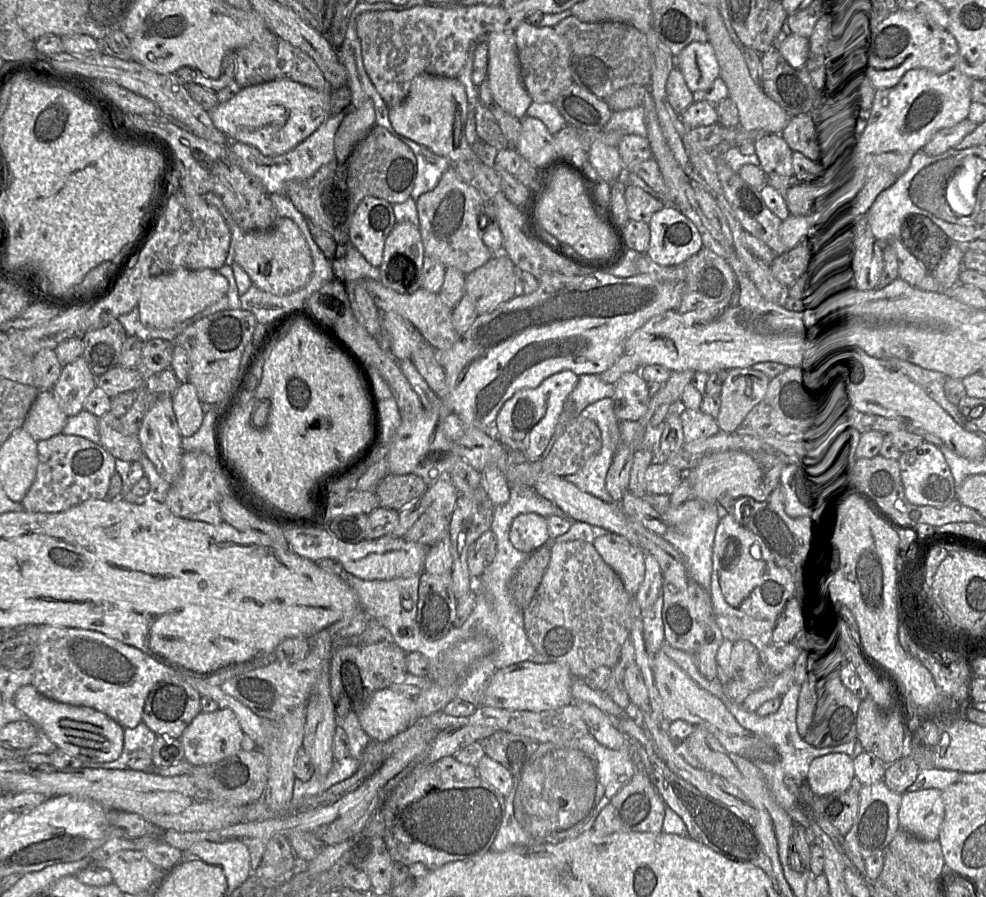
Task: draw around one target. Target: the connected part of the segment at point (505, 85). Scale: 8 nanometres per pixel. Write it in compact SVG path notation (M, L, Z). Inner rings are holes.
M504 31L489 34L486 40L488 44L488 68L486 83L492 95L493 104L500 107L508 114L522 119L533 100L521 79L520 63L517 54L513 31Z

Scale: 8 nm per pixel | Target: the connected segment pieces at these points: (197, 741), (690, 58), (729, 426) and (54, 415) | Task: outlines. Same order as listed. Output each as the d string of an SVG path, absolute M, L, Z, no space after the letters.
M219 708L211 713L201 712L180 736L184 759L193 766L207 765L220 761L241 749L241 742L244 736L236 715L230 709Z
M694 41L676 57L676 67L682 72L688 88L702 94L719 77L720 68L712 45Z
M752 367L728 370L719 394L720 410L716 417L719 431L722 433L734 432L747 414L765 398L770 381L767 374Z
M40 391L31 406L22 428L39 442L62 433L67 416L52 391Z

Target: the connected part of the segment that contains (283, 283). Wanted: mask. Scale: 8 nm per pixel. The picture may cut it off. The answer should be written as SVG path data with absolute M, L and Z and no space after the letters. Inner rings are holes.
M277 217L273 226L265 231L243 231L235 222L229 223L234 249L234 263L240 265L249 275L252 284L274 295L290 294L308 282L312 273L310 250L297 225L288 218Z

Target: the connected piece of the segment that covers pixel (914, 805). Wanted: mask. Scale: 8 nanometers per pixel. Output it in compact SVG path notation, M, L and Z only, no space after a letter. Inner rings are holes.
M942 791L904 792L899 808L900 829L927 841L938 840L945 816Z

